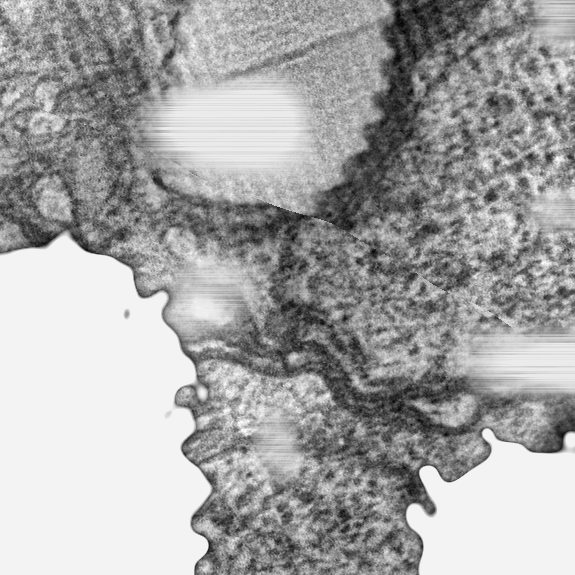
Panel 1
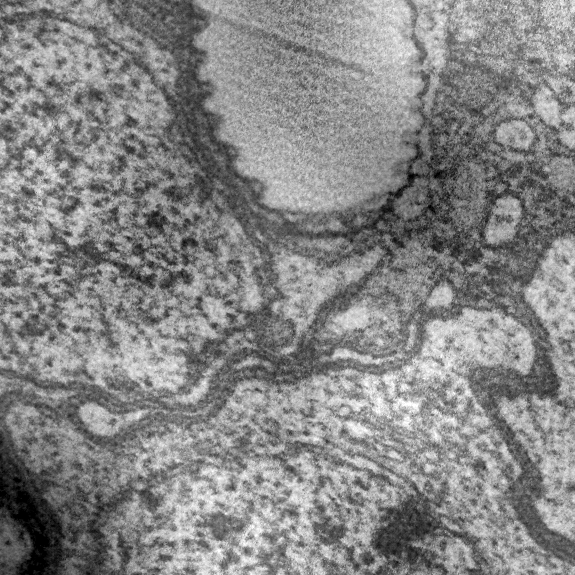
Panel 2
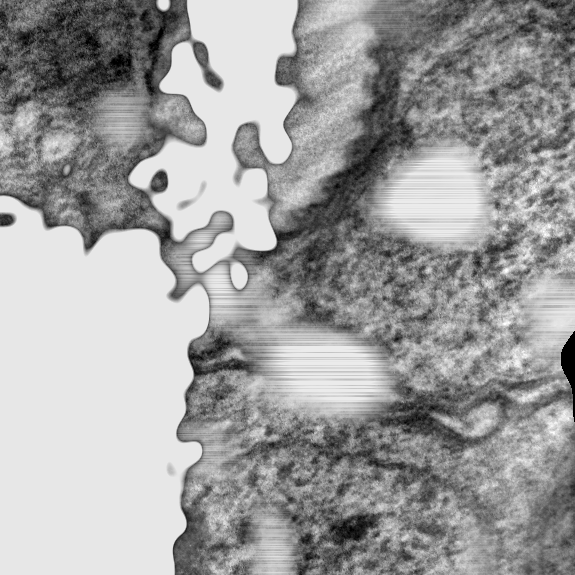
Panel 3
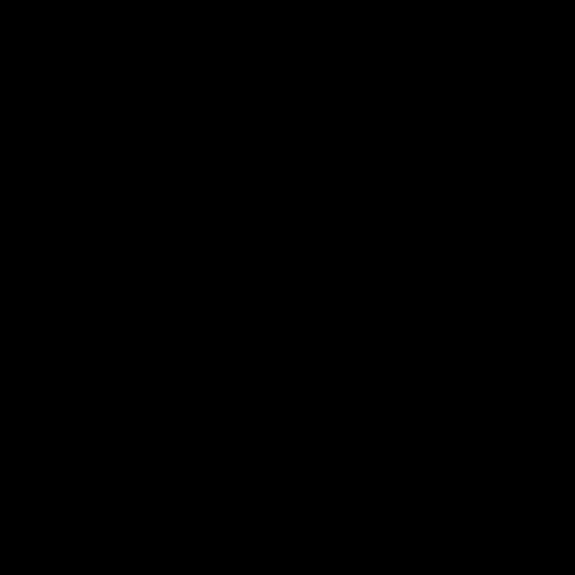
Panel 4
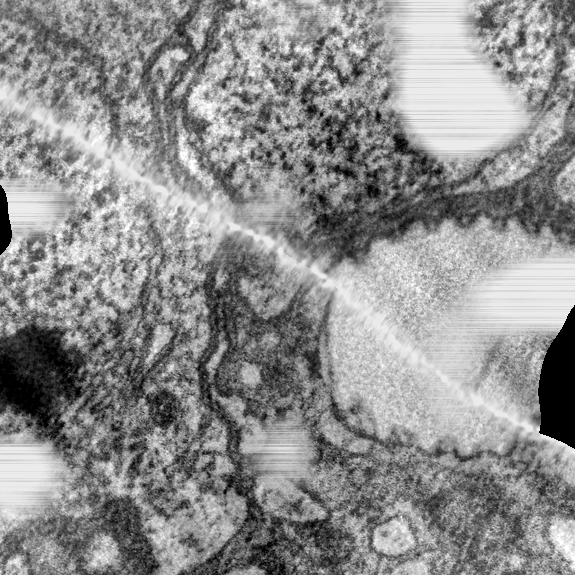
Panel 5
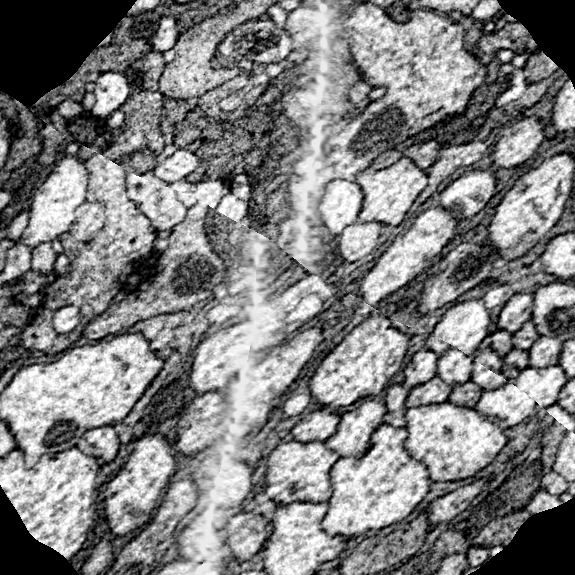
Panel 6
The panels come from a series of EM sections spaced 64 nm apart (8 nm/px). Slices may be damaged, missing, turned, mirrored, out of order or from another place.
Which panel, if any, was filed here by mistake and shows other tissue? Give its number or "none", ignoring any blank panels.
6

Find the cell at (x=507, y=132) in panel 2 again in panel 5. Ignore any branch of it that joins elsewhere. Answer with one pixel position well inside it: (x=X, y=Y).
(x=395, y=538)

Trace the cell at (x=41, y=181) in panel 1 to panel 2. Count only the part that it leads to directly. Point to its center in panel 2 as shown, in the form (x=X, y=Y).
(x=505, y=216)

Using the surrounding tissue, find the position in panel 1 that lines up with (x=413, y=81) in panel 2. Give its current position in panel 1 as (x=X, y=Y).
(x=175, y=89)

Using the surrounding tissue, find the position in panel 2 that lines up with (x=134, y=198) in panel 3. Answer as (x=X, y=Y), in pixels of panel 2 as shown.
(x=440, y=198)

